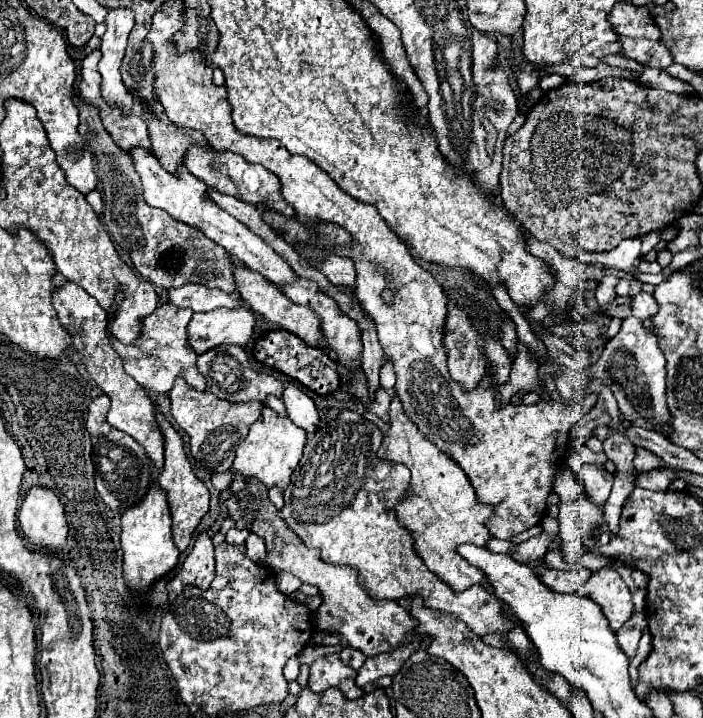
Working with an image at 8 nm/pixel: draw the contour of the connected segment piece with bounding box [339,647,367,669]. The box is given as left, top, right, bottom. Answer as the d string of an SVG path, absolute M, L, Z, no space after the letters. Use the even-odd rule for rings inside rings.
M343 647L343 651L339 653L339 657L341 657L343 661L349 659L349 667L353 667L353 669L359 669L359 667L363 665L363 661L367 659L363 653L359 653L357 649L351 649L351 647Z

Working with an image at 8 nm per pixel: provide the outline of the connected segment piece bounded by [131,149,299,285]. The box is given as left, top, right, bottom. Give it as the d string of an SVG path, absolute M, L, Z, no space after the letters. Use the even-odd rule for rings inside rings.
M131 149L131 159L135 165L135 171L139 173L143 181L143 195L145 201L151 207L167 211L173 219L183 221L191 227L197 227L203 231L211 241L221 245L227 253L231 253L235 259L245 263L249 269L259 271L263 277L267 277L275 285L291 285L291 281L299 281L297 273L289 267L287 261L283 261L269 245L263 243L255 233L251 233L241 221L219 209L207 195L207 185L199 181L195 175L191 175L185 165L177 165L177 169L171 173L167 171L161 161L149 151L149 149Z

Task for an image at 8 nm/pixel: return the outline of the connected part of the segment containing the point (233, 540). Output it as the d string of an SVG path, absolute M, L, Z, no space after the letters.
M237 528L230 529L225 535L225 541L233 545L240 545L245 542L251 531L248 529L239 530Z

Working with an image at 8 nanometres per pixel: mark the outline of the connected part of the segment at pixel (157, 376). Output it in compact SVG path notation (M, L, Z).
M171 303L159 305L149 321L141 321L141 337L135 339L131 345L123 345L117 337L111 337L113 349L123 357L125 371L143 385L149 393L167 393L173 387L175 377L183 377L193 389L205 389L207 383L203 375L197 371L197 353L187 345L187 325L193 317L193 309L177 309Z

